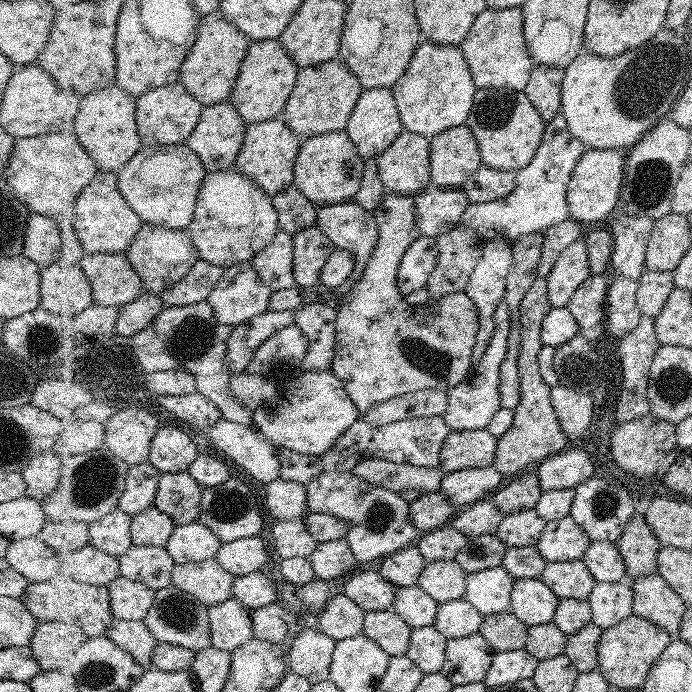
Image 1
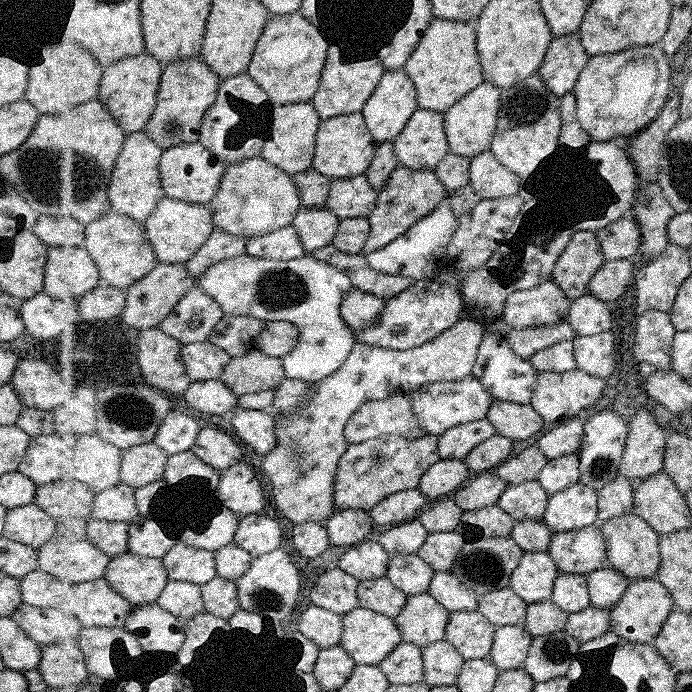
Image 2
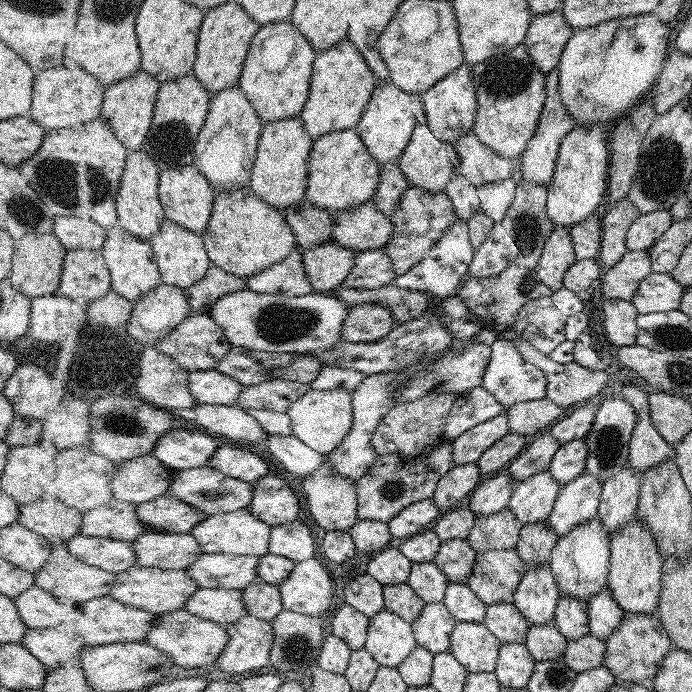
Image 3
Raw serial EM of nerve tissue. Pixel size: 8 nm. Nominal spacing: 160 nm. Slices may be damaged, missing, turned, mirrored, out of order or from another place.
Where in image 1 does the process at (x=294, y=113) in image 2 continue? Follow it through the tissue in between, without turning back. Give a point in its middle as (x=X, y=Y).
(x=269, y=155)

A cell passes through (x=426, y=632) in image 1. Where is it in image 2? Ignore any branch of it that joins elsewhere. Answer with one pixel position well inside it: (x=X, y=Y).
(x=424, y=622)

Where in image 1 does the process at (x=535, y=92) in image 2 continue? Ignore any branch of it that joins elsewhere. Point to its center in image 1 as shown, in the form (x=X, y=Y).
(x=509, y=128)

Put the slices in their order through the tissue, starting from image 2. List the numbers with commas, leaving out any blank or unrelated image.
2, 3, 1

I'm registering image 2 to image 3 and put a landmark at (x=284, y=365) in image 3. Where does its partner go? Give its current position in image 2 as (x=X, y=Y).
(x=269, y=337)

